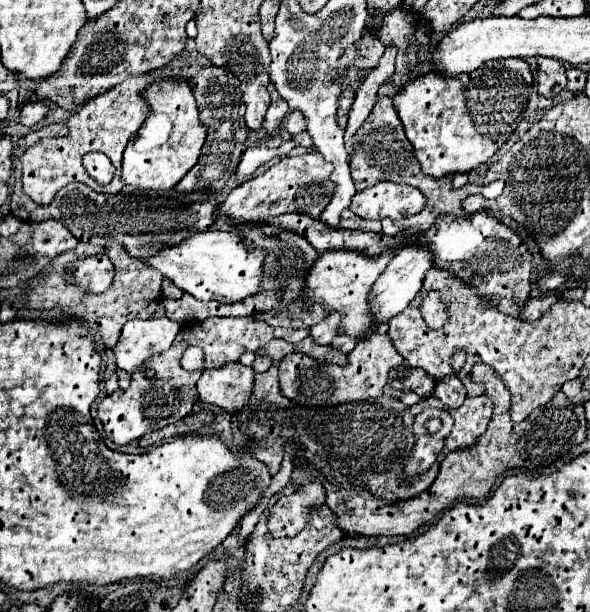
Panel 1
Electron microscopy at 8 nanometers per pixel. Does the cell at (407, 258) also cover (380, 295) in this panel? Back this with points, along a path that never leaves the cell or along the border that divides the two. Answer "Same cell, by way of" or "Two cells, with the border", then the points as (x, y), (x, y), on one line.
Same cell, by way of (390, 272), (385, 295)

